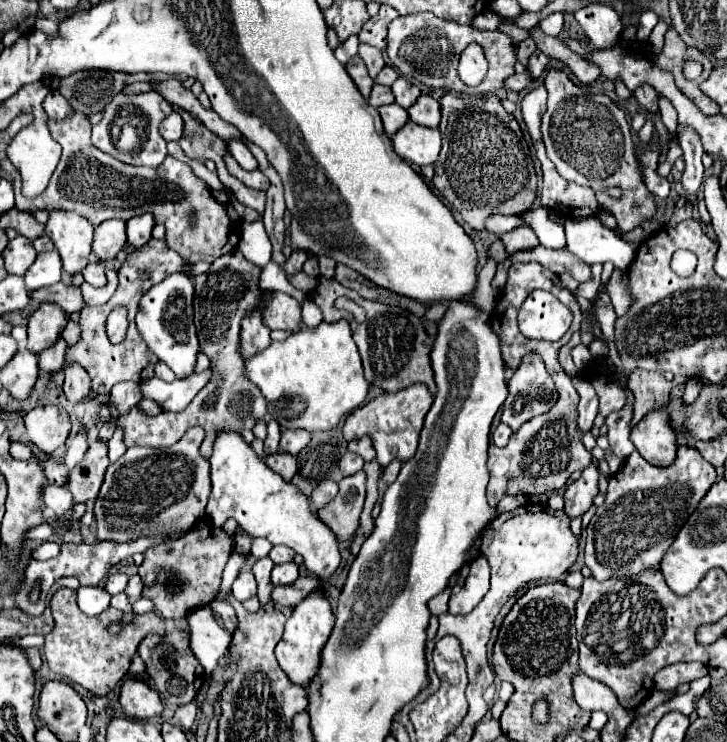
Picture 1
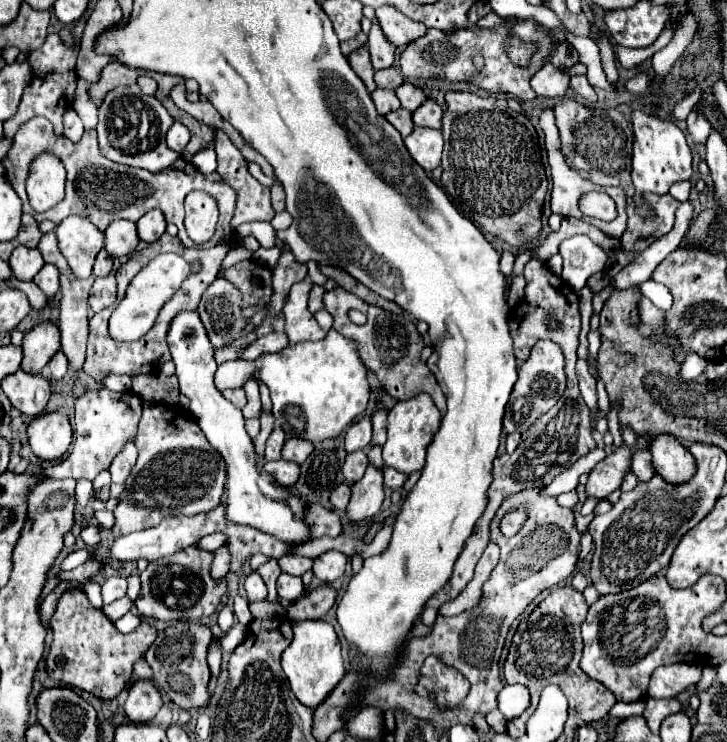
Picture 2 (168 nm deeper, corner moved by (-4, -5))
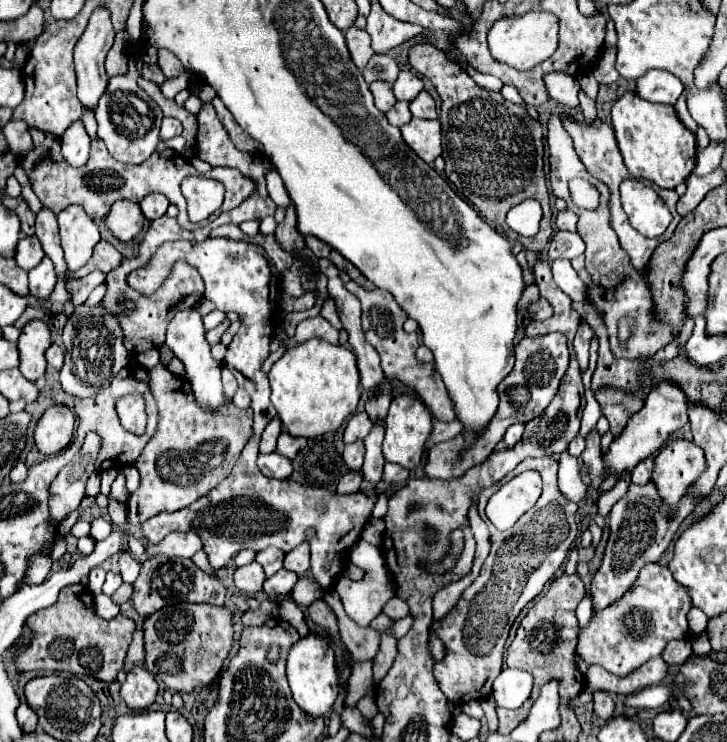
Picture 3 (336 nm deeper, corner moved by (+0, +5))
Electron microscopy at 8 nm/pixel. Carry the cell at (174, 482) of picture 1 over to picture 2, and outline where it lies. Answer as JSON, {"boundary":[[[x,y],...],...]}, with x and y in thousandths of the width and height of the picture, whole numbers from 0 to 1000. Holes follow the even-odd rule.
{"boundary":[[[221,544],[197,550],[188,580],[191,617],[183,628],[177,647],[186,650],[166,663],[155,687],[161,720],[180,720],[216,709],[227,695],[238,693],[276,693],[290,690],[304,679],[309,652],[309,623],[282,593],[282,585],[257,555],[230,550]]]}

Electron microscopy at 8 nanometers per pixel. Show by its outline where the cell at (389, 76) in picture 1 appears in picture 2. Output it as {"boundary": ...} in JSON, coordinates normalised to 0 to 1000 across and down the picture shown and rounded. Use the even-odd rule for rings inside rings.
{"boundary":[[[530,92],[516,97],[516,113],[519,119],[532,119],[532,121],[543,121],[546,116],[554,113],[554,100],[546,92]]]}

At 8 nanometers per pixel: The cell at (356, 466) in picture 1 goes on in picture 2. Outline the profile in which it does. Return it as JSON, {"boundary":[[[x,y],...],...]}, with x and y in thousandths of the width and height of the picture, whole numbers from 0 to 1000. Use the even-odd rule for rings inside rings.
{"boundary":[[[488,606],[488,609],[477,612],[477,620],[472,625],[472,642],[475,642],[475,647],[480,652],[491,650],[502,639],[505,628],[508,628],[508,623],[505,623],[502,606]]]}

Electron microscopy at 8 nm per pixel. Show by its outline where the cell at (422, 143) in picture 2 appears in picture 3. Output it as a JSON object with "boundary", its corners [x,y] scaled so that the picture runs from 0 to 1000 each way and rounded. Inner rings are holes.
{"boundary":[[[568,159],[552,173],[554,189],[571,208],[593,221],[607,208],[607,170],[604,162],[576,162]]]}

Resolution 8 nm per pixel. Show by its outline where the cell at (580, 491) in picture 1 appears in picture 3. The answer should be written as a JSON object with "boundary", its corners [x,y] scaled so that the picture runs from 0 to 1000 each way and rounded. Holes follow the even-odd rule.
{"boundary":[[[926,512],[904,515],[895,523],[895,528],[890,531],[887,547],[865,566],[857,585],[851,590],[846,590],[843,598],[838,601],[838,609],[832,612],[835,625],[846,636],[857,636],[860,631],[876,628],[876,623],[882,623],[890,615],[895,615],[898,609],[904,609],[926,582],[931,582],[934,577],[939,577],[948,569],[945,566],[945,553],[948,553],[945,534],[937,526],[937,520],[931,520],[931,515],[926,515]]]}

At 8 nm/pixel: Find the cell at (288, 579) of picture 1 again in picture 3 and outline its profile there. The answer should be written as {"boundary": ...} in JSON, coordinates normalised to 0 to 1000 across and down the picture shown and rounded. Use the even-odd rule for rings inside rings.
{"boundary":[[[384,768],[378,776],[373,776],[373,779],[365,782],[362,795],[365,795],[365,801],[373,803],[373,806],[378,806],[378,803],[392,803],[392,801],[400,798],[400,792],[406,790],[409,782],[411,782],[409,774],[398,771],[398,768]]]}

